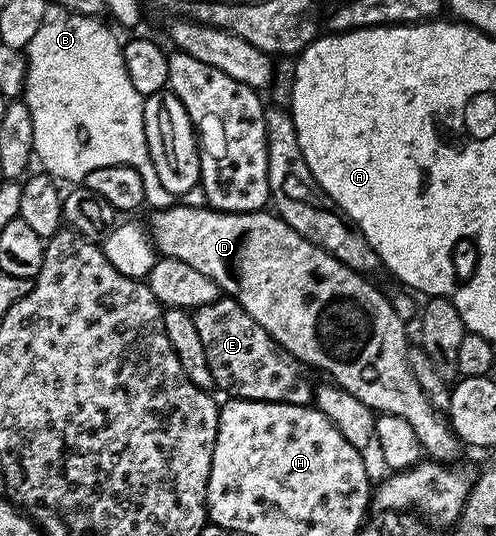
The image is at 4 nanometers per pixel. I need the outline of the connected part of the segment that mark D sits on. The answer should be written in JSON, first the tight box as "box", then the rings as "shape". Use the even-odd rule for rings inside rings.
{"box":[147,202,463,462],"shape":[[[173,202],[170,208],[154,214],[153,221],[147,224],[147,233],[152,247],[161,256],[187,262],[187,266],[214,280],[226,297],[238,300],[243,310],[247,310],[247,314],[251,314],[251,318],[255,318],[255,322],[259,322],[259,326],[263,326],[263,330],[267,330],[267,334],[271,334],[271,338],[275,338],[275,342],[294,360],[326,372],[332,383],[355,394],[359,402],[371,406],[374,412],[407,418],[407,422],[415,426],[415,434],[426,457],[438,462],[453,462],[463,451],[463,445],[446,417],[433,409],[427,394],[423,394],[419,382],[415,382],[415,374],[411,374],[407,362],[411,341],[405,337],[406,321],[399,318],[392,299],[388,295],[385,297],[369,281],[372,279],[351,270],[325,249],[307,242],[307,238],[291,230],[287,222],[269,210],[217,212],[208,206]]]}

